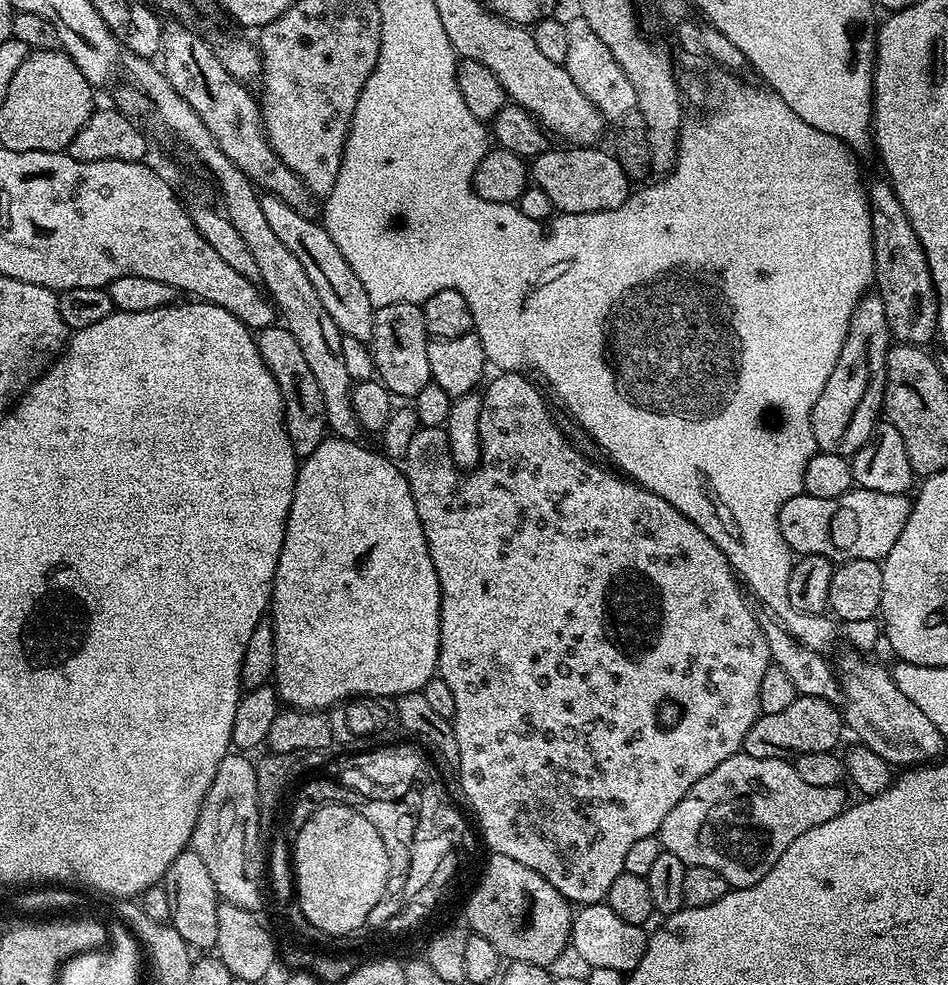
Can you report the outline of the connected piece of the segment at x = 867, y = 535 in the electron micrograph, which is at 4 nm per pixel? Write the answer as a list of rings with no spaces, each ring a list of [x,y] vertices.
[[[853,487],[851,492],[838,498],[814,498],[801,494],[790,498],[780,511],[780,533],[786,538],[793,553],[806,556],[824,556],[833,562],[845,560],[878,560],[883,561],[886,554],[898,542],[898,534],[906,530],[906,522],[912,513],[913,501],[907,495],[878,494],[874,490]]]

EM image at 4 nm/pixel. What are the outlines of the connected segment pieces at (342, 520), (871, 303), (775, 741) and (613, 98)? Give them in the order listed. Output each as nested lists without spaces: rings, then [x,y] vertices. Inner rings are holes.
[[[326,438],[320,443],[318,450],[314,450],[314,454],[303,457],[296,474],[296,485],[294,486],[294,494],[290,502],[290,514],[286,522],[284,541],[282,542],[282,550],[278,558],[278,566],[276,567],[276,577],[272,583],[270,623],[276,632],[276,670],[274,673],[274,687],[281,701],[283,701],[285,705],[291,706],[296,710],[328,710],[333,706],[339,705],[341,702],[347,701],[344,700],[347,696],[389,696],[389,698],[405,696],[408,692],[419,692],[423,690],[426,686],[426,682],[437,675],[438,665],[440,663],[440,583],[438,582],[438,574],[434,570],[434,562],[430,562],[430,552],[426,546],[426,538],[422,530],[422,522],[418,518],[418,510],[414,506],[414,494],[410,494],[408,479],[404,476],[403,471],[401,471],[397,465],[395,468],[382,453],[375,452],[372,448],[363,448],[360,442],[356,440]]]
[[[876,294],[865,295],[848,323],[846,342],[842,342],[842,354],[838,354],[834,374],[830,374],[826,386],[822,386],[822,394],[818,394],[818,402],[814,402],[812,429],[819,451],[851,458],[872,437],[872,431],[881,419],[884,406],[889,347],[890,333],[880,297]]]
[[[797,695],[786,710],[778,714],[762,714],[750,726],[744,739],[743,752],[750,758],[795,758],[811,751],[831,752],[840,740],[840,731],[845,731],[846,725],[841,712],[835,703],[822,697]]]
[[[575,19],[567,21],[569,38],[563,65],[568,69],[570,78],[574,78],[574,86],[578,86],[578,90],[582,90],[582,94],[586,94],[586,98],[590,98],[594,106],[598,106],[605,121],[617,122],[636,111],[634,86],[630,86],[630,78],[622,74],[622,66],[618,66],[614,54],[610,54],[606,42],[602,42],[602,38],[598,38],[598,34],[590,30],[584,19]]]

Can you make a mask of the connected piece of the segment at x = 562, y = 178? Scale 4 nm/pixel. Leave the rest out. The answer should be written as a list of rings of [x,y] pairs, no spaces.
[[[560,146],[540,152],[531,161],[530,176],[536,187],[546,192],[555,211],[560,214],[586,214],[587,212],[605,212],[614,210],[628,201],[630,195],[630,179],[623,172],[622,166],[616,161],[611,151],[603,152],[600,146]]]

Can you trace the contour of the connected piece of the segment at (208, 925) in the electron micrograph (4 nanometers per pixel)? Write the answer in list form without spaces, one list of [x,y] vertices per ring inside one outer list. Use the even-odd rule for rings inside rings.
[[[191,850],[179,852],[170,866],[164,872],[162,885],[169,899],[169,921],[174,930],[178,930],[182,938],[192,950],[215,949],[218,942],[218,906],[222,903],[216,895],[214,881],[198,854]]]

